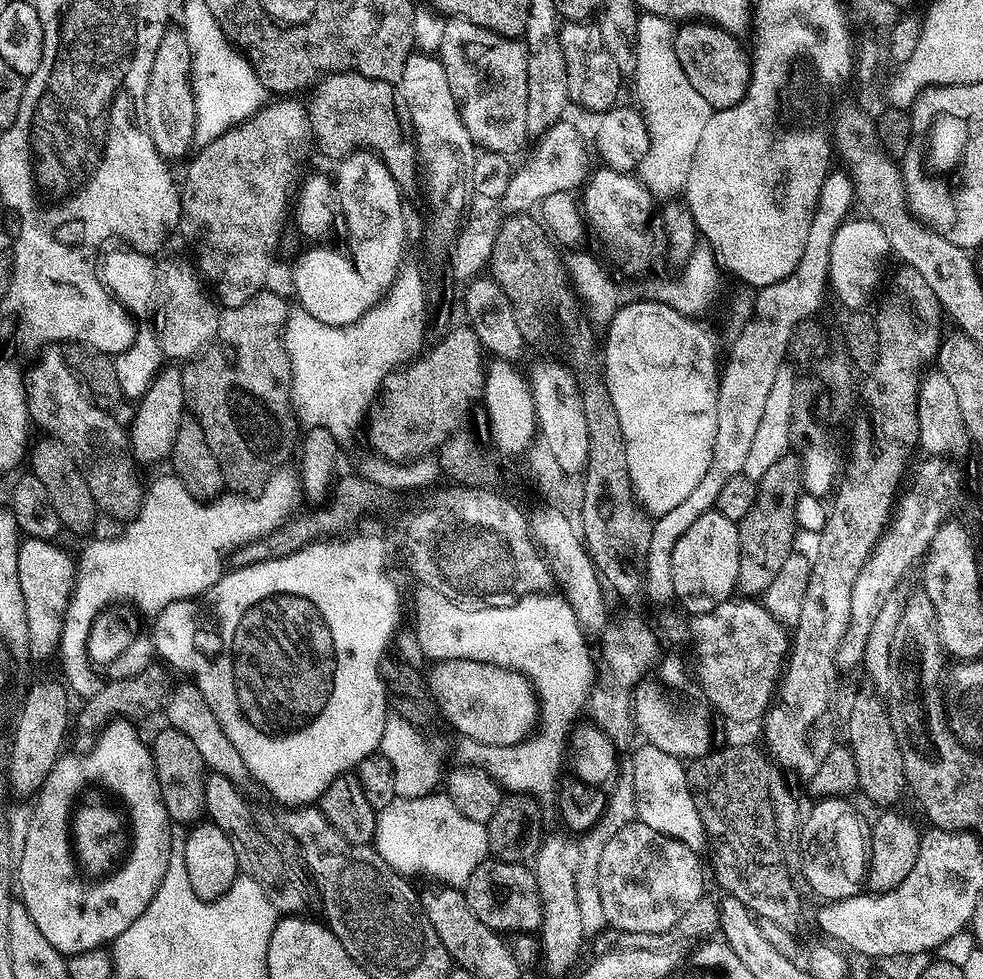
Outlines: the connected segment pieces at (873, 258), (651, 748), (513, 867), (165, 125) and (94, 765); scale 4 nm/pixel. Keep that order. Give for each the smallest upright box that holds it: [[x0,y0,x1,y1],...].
[[828,218,890,310],[632,742,706,853],[462,858,544,934],[144,31,196,161],[18,722,170,958]]

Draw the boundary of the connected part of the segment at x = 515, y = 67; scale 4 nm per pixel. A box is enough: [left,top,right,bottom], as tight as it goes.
[438,18,529,154]

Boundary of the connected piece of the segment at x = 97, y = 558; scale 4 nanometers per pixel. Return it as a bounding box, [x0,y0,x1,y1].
[58,470,302,697]

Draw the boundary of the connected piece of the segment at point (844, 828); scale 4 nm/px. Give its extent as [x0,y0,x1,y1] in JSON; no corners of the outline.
[799,798,868,902]

